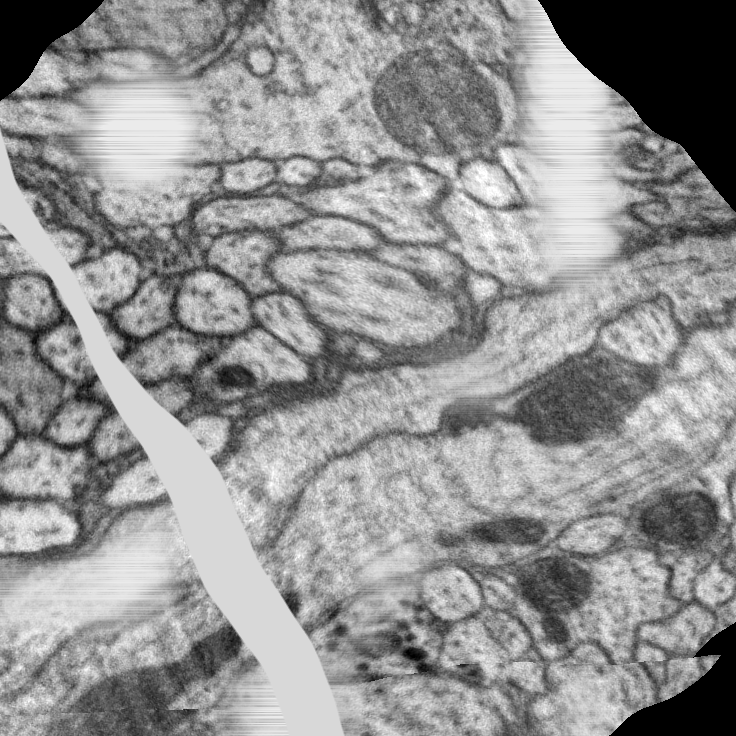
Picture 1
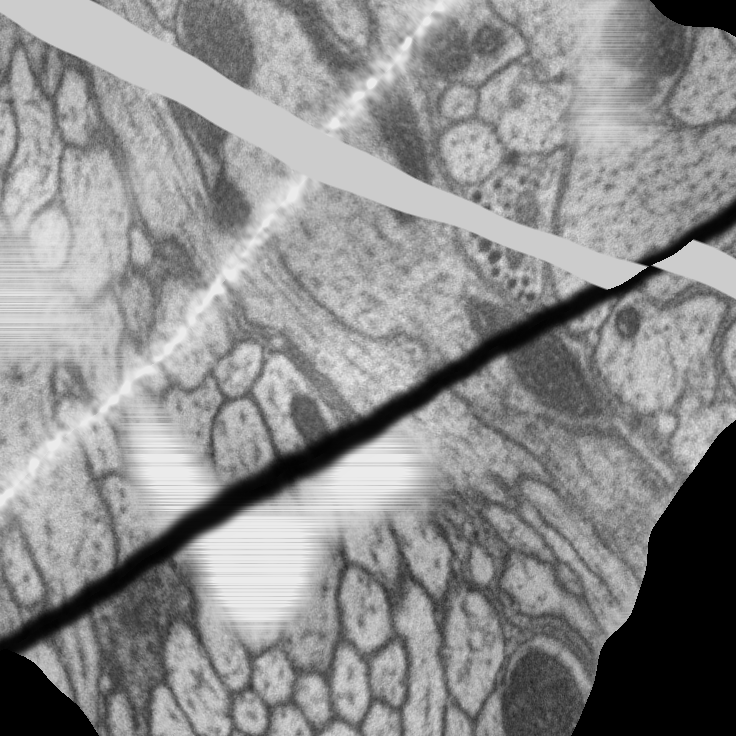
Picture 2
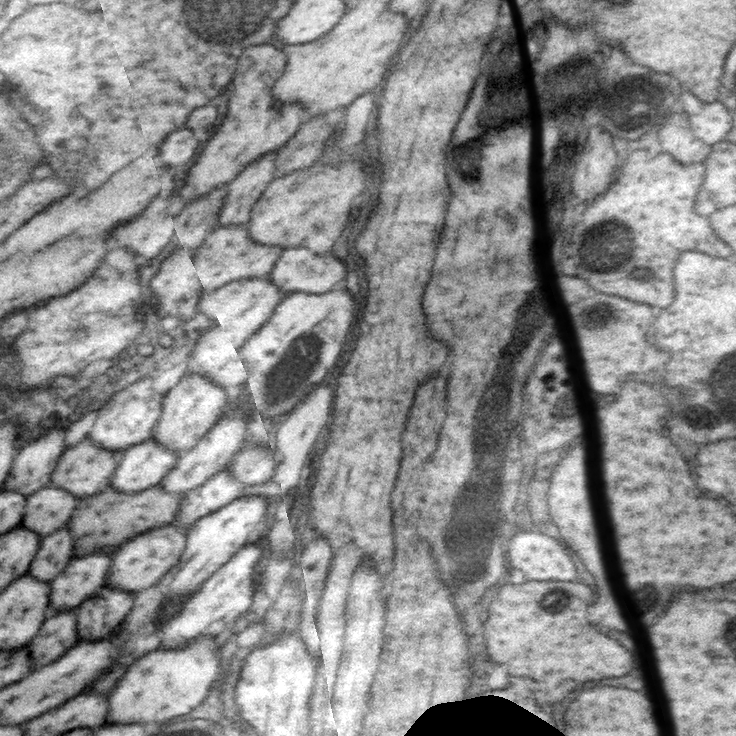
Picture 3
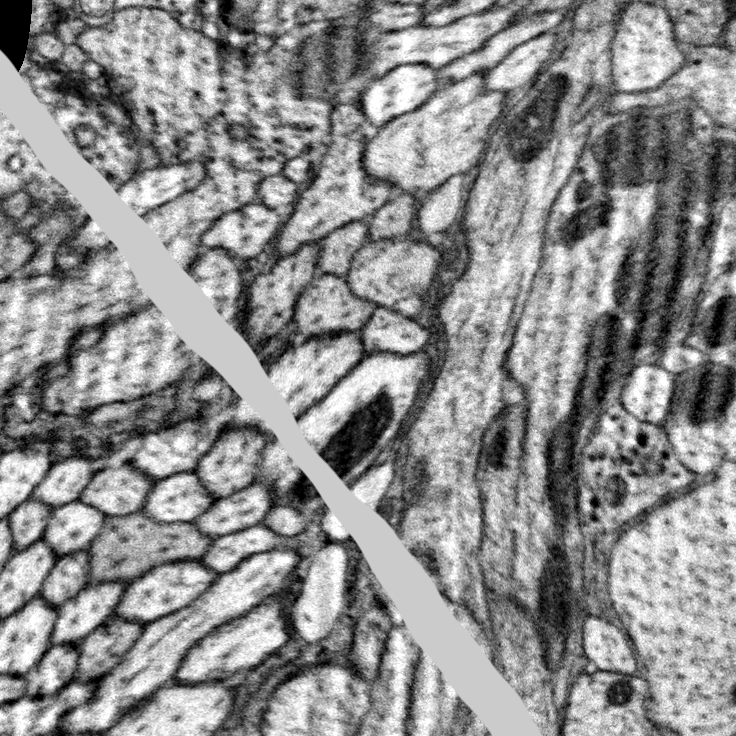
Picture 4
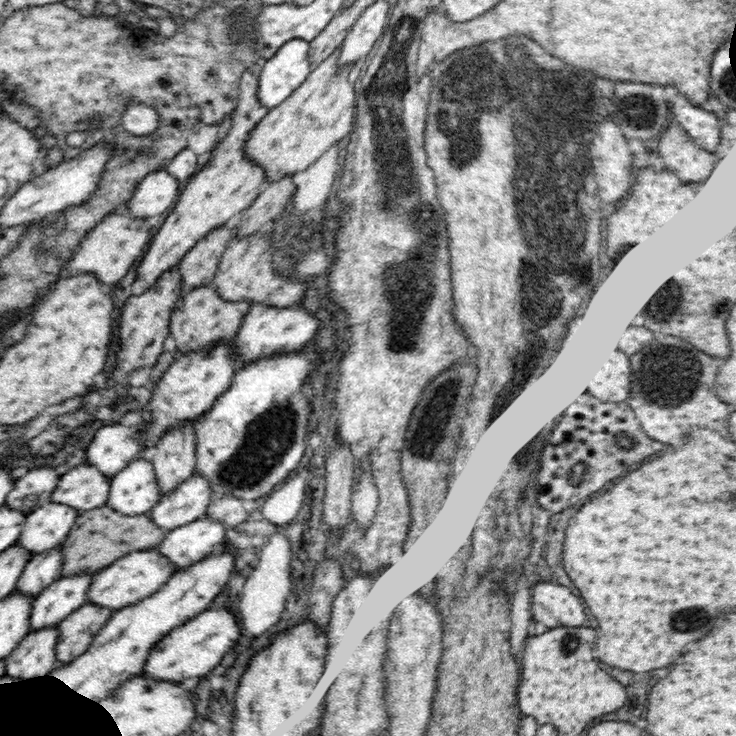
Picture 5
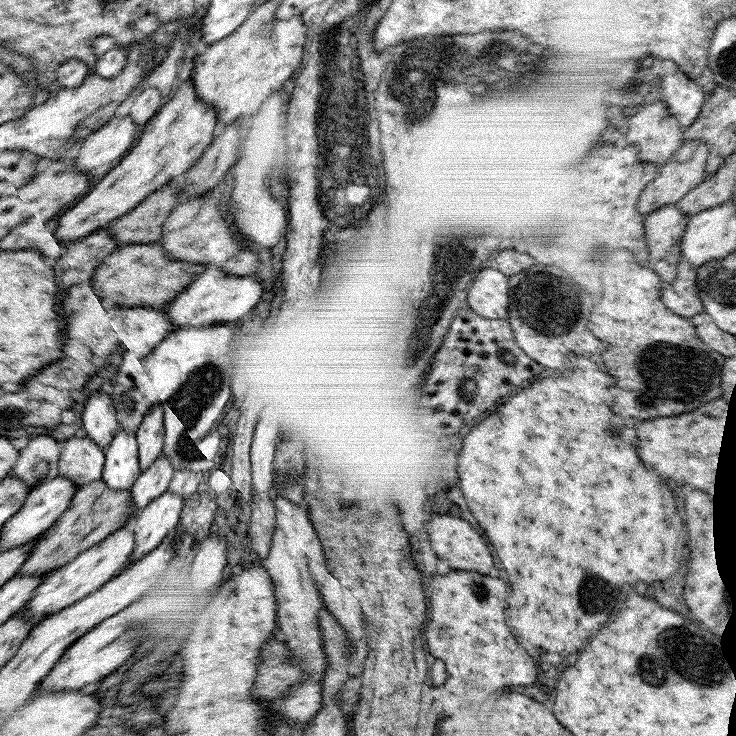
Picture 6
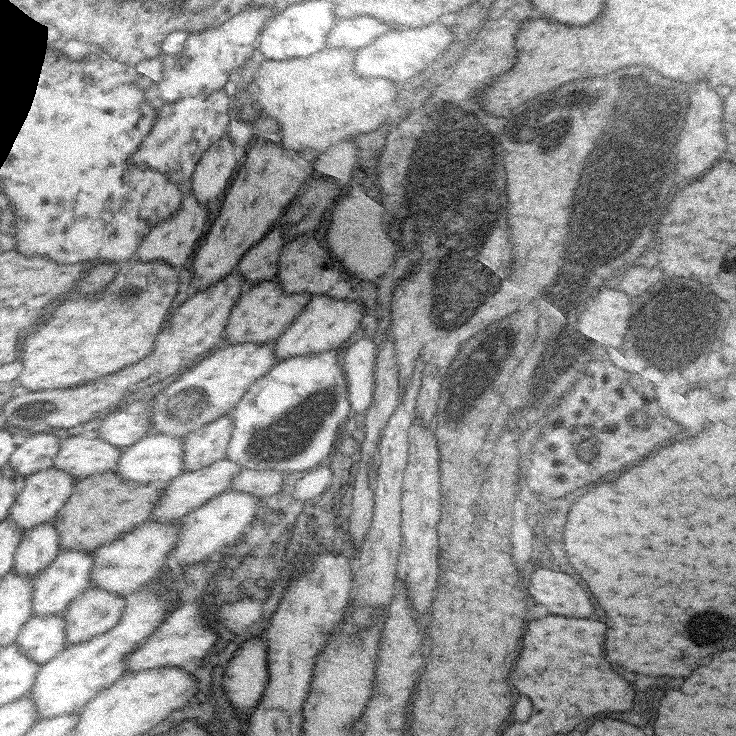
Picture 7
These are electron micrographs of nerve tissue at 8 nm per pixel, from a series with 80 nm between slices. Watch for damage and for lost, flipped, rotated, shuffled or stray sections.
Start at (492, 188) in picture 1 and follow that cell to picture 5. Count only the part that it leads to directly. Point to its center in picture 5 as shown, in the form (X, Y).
(291, 66)

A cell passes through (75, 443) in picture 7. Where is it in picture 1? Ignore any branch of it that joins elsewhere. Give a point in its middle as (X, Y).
(30, 300)

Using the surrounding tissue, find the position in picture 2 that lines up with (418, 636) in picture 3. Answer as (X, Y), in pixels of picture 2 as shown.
(589, 464)

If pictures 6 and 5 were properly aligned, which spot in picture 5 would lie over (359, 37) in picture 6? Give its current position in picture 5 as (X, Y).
(397, 85)

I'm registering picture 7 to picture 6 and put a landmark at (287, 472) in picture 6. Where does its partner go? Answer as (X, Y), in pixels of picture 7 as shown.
(419, 502)

